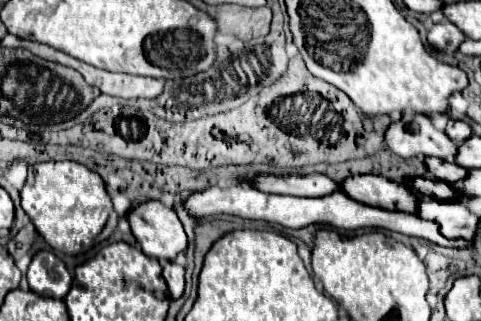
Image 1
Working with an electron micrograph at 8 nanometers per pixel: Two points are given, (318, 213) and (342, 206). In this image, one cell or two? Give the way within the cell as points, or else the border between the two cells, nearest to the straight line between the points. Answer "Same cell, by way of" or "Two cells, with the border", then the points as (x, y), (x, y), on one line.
Same cell, by way of (330, 209)

